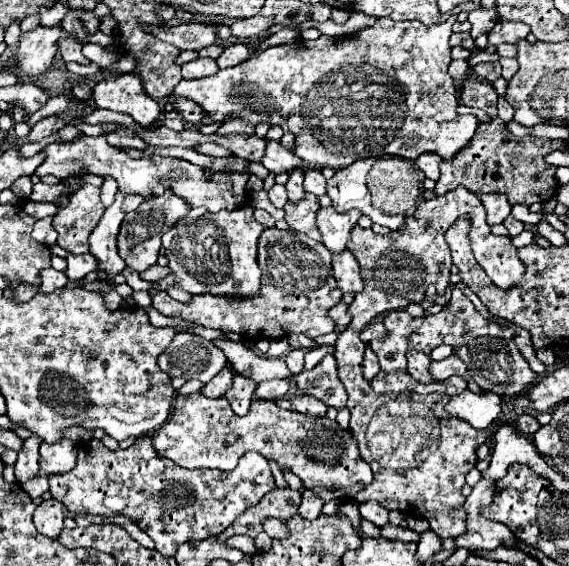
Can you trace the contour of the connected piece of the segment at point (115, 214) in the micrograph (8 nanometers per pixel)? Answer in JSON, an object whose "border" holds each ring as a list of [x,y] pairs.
{"border":[[[117,191],[113,205],[105,209],[105,215],[101,217],[95,231],[91,233],[89,237],[91,255],[97,257],[97,263],[99,263],[97,269],[101,273],[97,279],[113,283],[111,277],[115,277],[117,273],[125,269],[125,261],[121,261],[117,253],[117,233],[119,233],[121,221],[127,215],[127,211],[137,209],[139,203],[143,203],[141,195],[125,195]]]}

